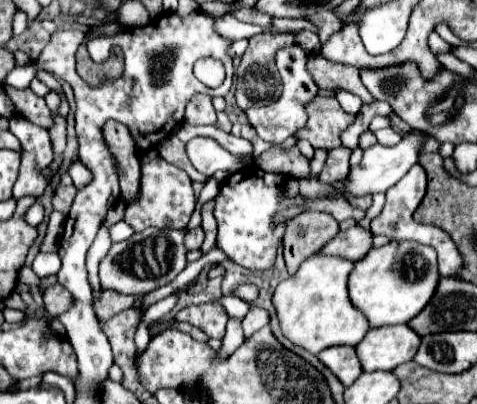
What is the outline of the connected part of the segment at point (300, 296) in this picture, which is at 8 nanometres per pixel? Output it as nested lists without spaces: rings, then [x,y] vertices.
[[[314,253],[308,257],[300,269],[284,279],[274,293],[274,307],[278,311],[282,333],[296,345],[308,349],[310,353],[320,353],[332,345],[350,345],[362,341],[370,329],[368,319],[358,311],[348,295],[348,275],[354,269],[354,261],[340,259],[332,255]]]

